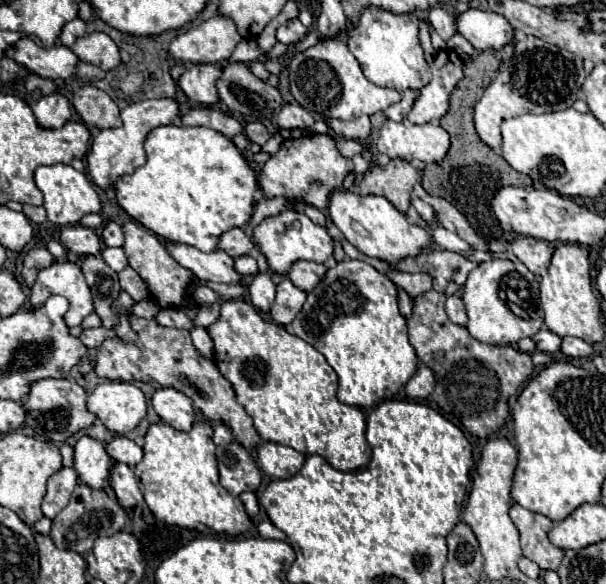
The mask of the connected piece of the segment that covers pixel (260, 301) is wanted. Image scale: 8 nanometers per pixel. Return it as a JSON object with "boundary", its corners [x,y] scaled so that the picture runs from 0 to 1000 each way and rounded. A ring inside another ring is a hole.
{"boundary":[[[426,467],[419,471],[416,485],[409,488],[413,495],[413,509],[422,529],[429,529],[432,536],[439,536],[455,509],[455,485],[449,481],[449,474],[442,467]]]}

